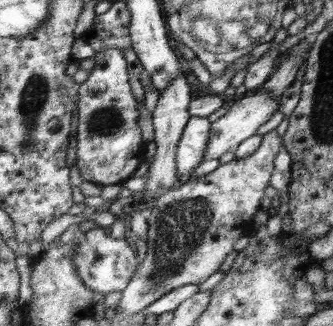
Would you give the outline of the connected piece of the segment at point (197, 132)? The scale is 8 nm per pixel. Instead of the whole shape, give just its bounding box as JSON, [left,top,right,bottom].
[176,116,210,176]

